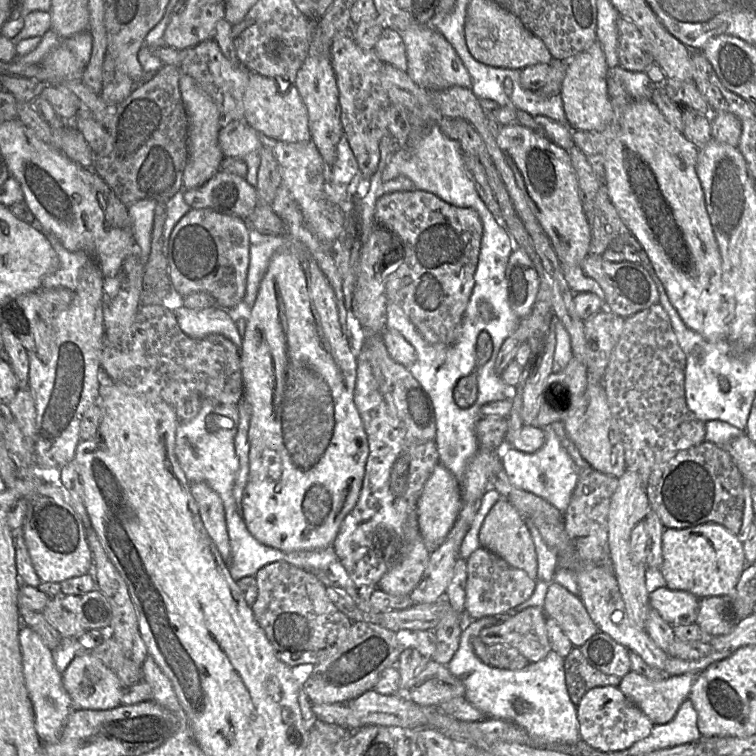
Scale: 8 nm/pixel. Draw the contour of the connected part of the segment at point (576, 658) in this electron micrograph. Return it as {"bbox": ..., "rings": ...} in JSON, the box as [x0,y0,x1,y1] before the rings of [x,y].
{"bbox":[564,647,621,706],"rings":[[[573,647],[565,657],[564,673],[568,694],[576,706],[590,689],[604,686],[618,687],[621,682],[620,677],[604,674],[592,667],[577,647]]]}

